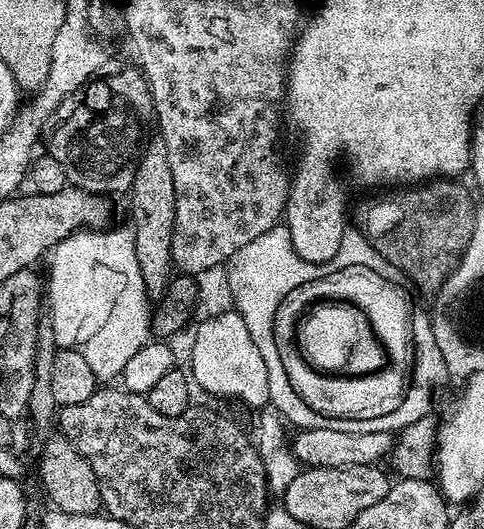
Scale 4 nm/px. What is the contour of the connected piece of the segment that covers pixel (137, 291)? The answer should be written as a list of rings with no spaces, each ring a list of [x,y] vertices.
[[[131,228],[107,231],[81,231],[59,241],[51,250],[52,278],[46,281],[46,309],[52,312],[52,333],[61,349],[73,349],[86,359],[90,371],[101,382],[119,378],[126,363],[150,340],[150,298],[144,288],[142,271],[138,271],[138,255],[134,251]]]

